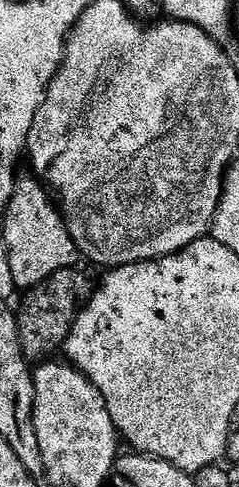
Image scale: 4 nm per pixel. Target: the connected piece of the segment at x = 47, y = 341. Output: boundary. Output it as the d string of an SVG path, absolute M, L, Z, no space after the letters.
M72 267L57 271L45 283L35 289L26 290L23 306L17 309L20 339L23 353L31 363L42 363L54 358L55 353L67 344L67 336L75 322L75 315L93 292L93 281L82 273L82 268Z

